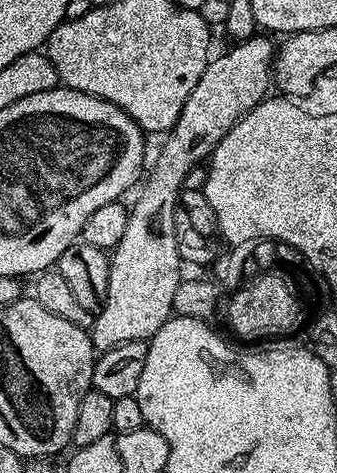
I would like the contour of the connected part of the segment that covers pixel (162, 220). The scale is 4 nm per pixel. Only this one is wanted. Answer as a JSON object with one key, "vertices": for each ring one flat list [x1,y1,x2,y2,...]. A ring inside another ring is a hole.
{"vertices":[[255,33,251,39,244,39,233,44,234,48,231,51,226,51,223,55,215,54,211,58,210,63,204,69,204,73,200,77,200,81,196,81,196,89,192,89,192,93,188,97,188,101,184,101,184,110,181,111,180,117,176,121,176,125,173,129,165,136,166,144,162,147,162,152,158,155,158,160,154,163,154,168,149,168,148,174,145,176,144,182,141,184,142,192,138,195,138,200,135,201,134,207,129,208,130,216,128,217,128,225,124,229,124,237,120,237,120,241,112,248,112,254,110,255,110,272,108,273,108,297,104,301,102,310,97,312,94,317,94,325,92,328,92,338,94,341,95,348,99,352,107,351,112,349,116,345,124,345,128,341,140,341,145,339,149,341,159,329,164,326,168,320,174,315,174,298,176,297,176,289,181,285,184,278,184,261,180,257,180,249,176,245,176,209,180,202,180,196,186,185,186,178,188,173,192,173,192,169,196,169,199,165,205,164,210,158,210,154,216,149,216,145,220,145,220,141,229,133,234,126,242,119,244,115,251,111,256,104,262,102,263,99,267,98,268,92,266,91,269,87,272,87,272,68,274,65,274,57,276,54,276,43,273,43,265,34]]}

